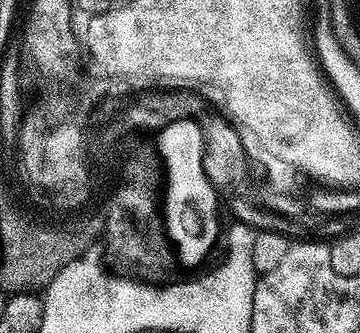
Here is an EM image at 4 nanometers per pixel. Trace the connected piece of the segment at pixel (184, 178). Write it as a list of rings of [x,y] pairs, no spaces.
[[[192,118],[180,119],[165,125],[157,132],[157,155],[165,166],[165,214],[174,231],[178,247],[183,247],[191,260],[208,253],[219,240],[219,200],[221,195],[206,175],[205,146],[202,129]]]

